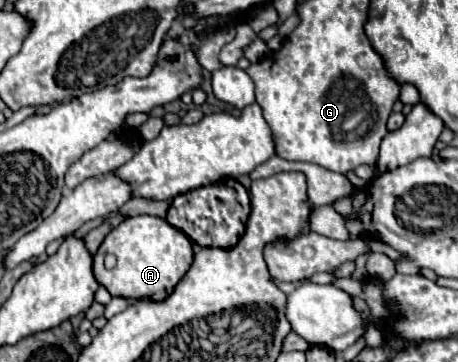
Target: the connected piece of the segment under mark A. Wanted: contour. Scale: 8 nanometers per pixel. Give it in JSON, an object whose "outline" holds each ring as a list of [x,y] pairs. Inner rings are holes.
{"outline":[[[135,216],[135,218],[125,218],[117,228],[113,228],[99,252],[93,256],[93,274],[99,284],[103,284],[111,296],[123,296],[123,298],[145,298],[151,296],[153,300],[163,300],[171,294],[175,284],[183,278],[183,274],[189,270],[193,262],[193,242],[177,228],[173,228],[169,222],[165,222],[159,216]],[[107,252],[113,252],[117,256],[117,266],[113,270],[107,270],[103,264],[103,256]]]}

